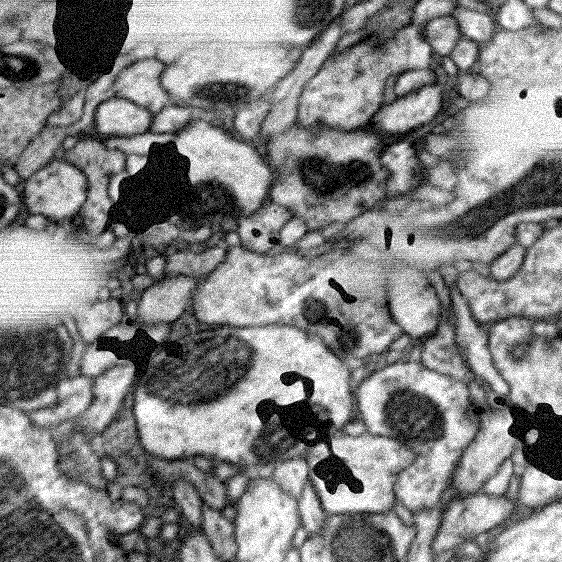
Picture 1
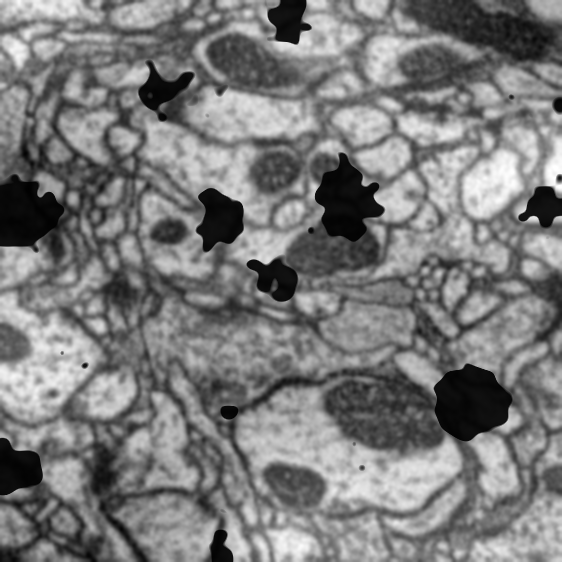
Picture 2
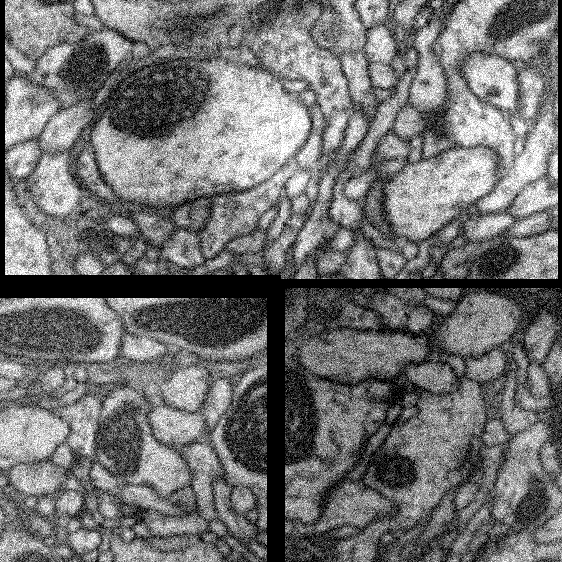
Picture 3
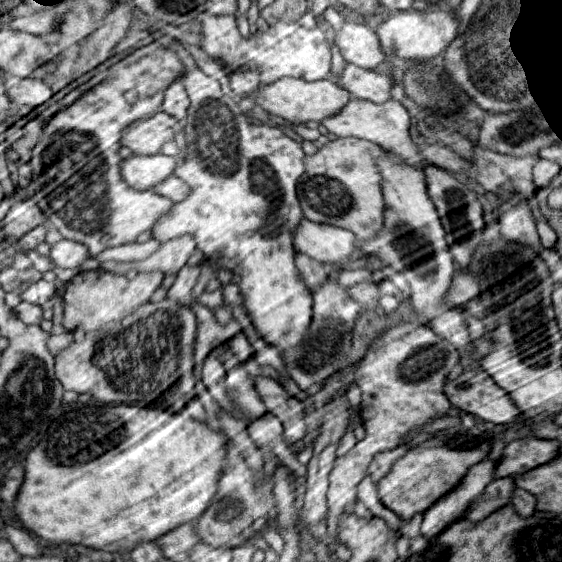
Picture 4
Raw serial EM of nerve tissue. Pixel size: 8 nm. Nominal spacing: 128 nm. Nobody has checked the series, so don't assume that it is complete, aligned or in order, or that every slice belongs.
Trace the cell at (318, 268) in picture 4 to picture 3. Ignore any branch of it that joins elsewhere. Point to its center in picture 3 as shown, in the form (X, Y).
(372, 6)

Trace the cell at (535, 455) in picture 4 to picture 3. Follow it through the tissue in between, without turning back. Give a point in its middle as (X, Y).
(540, 196)

